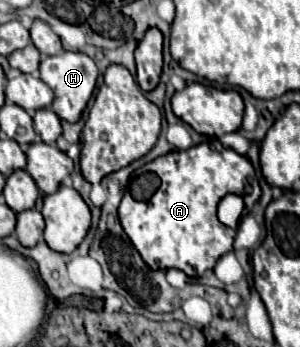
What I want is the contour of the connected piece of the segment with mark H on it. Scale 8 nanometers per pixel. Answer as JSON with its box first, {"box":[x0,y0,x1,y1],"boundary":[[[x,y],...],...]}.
{"box":[39,48,97,122],"boundary":[[[63,48],[63,52],[57,56],[43,56],[39,72],[41,72],[41,80],[55,92],[55,100],[51,104],[53,112],[61,120],[77,122],[81,118],[81,112],[85,110],[93,90],[95,90],[95,80],[97,80],[95,62],[81,52],[70,52]]]}

